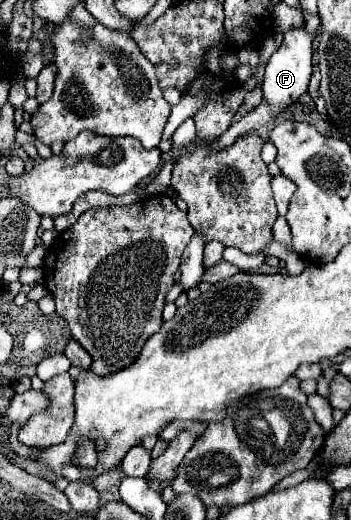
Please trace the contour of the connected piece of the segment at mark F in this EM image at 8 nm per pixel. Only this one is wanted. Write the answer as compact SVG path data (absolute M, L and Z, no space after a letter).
M289 28L283 34L283 44L279 50L269 58L265 68L265 80L263 80L263 98L273 108L287 108L291 102L297 102L301 94L307 92L309 80L311 80L311 40L313 36L301 28Z

